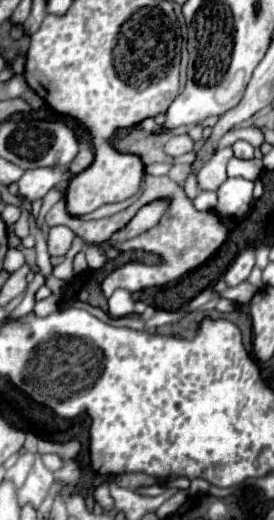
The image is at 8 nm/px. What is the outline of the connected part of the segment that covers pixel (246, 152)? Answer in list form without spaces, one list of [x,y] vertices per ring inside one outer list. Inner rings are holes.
[[[237,140],[233,144],[233,152],[235,152],[237,158],[253,158],[253,146],[245,140]]]

